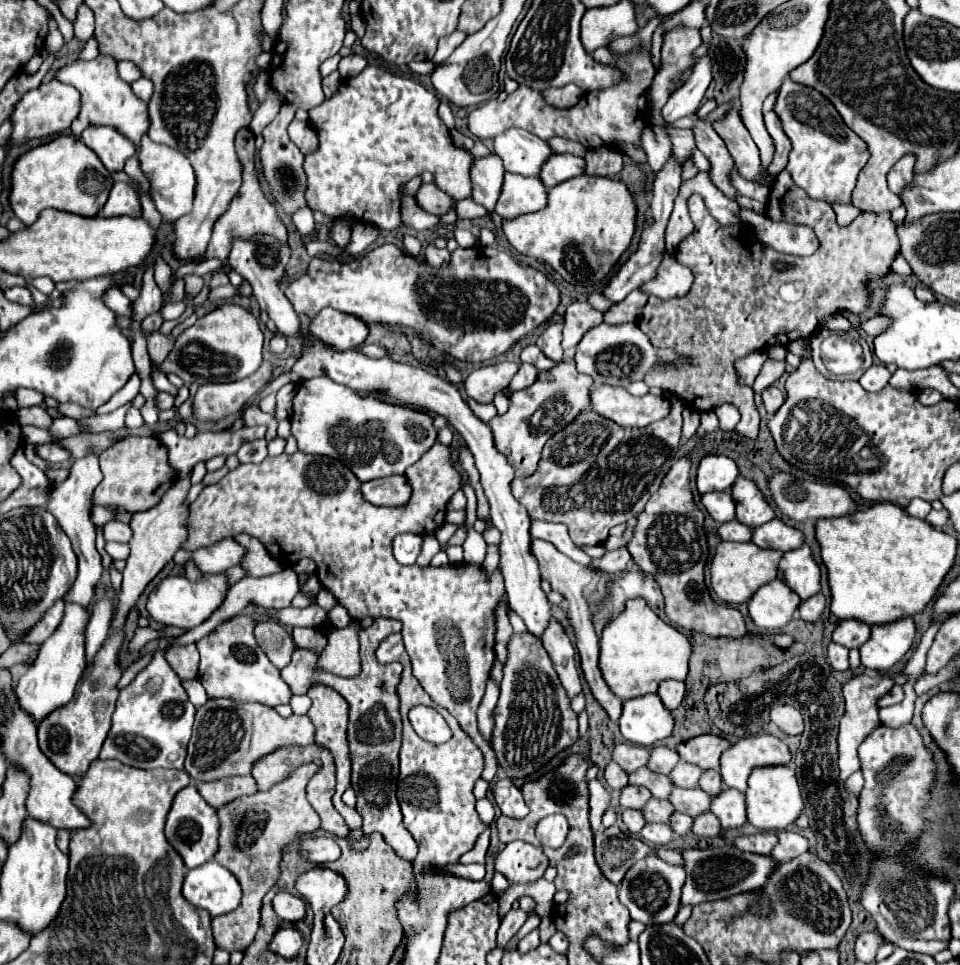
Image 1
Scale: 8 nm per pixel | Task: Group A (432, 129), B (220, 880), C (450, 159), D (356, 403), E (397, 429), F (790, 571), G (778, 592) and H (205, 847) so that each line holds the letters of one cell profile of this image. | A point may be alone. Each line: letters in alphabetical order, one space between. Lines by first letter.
A C
B
D E
F
G
H

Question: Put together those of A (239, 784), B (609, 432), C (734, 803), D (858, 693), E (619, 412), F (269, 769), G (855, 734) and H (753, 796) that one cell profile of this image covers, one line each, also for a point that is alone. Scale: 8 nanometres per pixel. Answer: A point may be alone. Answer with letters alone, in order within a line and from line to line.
A
B
C
D G
E
F
H

